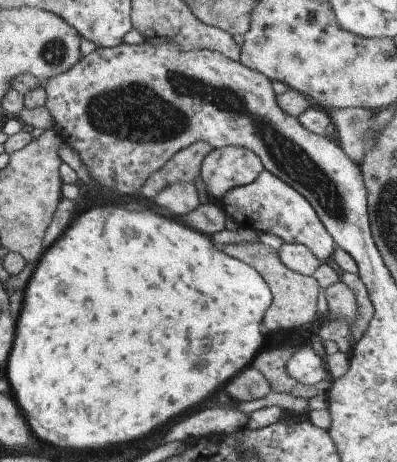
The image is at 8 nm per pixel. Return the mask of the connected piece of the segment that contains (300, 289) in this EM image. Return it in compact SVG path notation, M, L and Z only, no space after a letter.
M263 243L254 244L230 244L222 247L229 256L241 259L256 268L267 279L274 292L274 303L266 312L264 326L269 333L278 330L299 330L307 324L311 324L317 318L317 298L323 290L319 281L314 276L304 275L290 269L283 261L279 250L275 250Z

